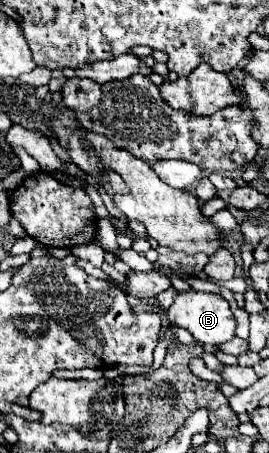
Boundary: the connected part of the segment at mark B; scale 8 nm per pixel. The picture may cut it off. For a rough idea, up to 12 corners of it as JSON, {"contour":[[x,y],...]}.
{"contour":[[179,293],[173,325],[199,345],[235,337],[237,321],[221,295]]}

